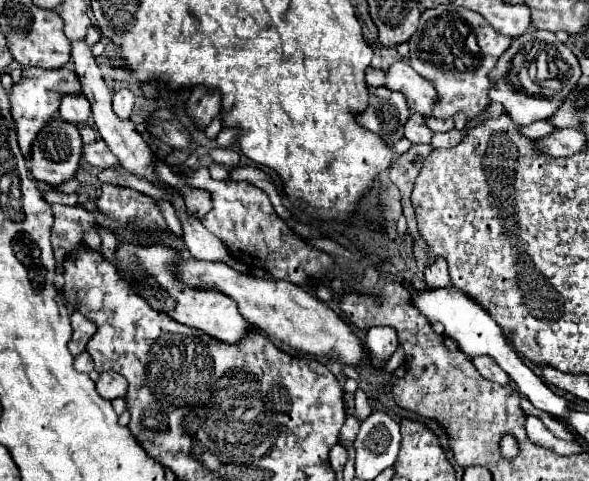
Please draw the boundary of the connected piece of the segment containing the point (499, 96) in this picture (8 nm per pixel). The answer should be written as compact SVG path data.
M517 39L511 41L509 49L499 57L495 69L489 73L493 83L489 91L489 101L501 103L507 115L513 117L517 125L529 125L533 121L551 117L563 101L549 101L521 93L517 87L515 59L517 59Z

